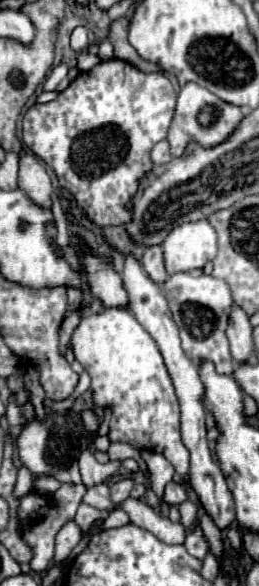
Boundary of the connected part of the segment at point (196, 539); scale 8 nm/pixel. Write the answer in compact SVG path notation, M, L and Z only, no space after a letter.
M197 527L195 533L187 535L187 541L185 541L183 545L185 545L185 549L187 549L193 557L197 557L197 559L203 559L205 553L207 553L207 549L209 549L209 545L207 545L207 541L205 541L205 537L203 537L203 533L201 533L199 527Z

